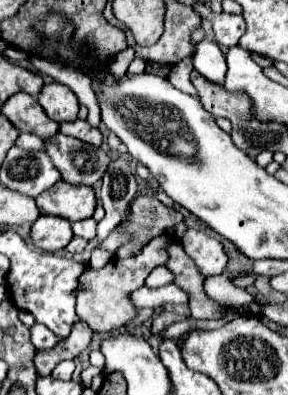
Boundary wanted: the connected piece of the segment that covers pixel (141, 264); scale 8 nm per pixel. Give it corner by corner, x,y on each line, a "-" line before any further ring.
157,237
155,241
149,241
149,245
143,247
143,251
139,255
133,255
127,259
115,257
99,271
93,271
91,267
87,267
81,275
81,283
87,287
87,291
79,293
79,297
77,297
77,317
87,321
95,333
109,333
109,331
125,325
129,319
133,319
137,309
127,301
127,295
131,291
143,287
151,269
155,269
157,265
163,265
167,261
165,243
167,241
163,237

